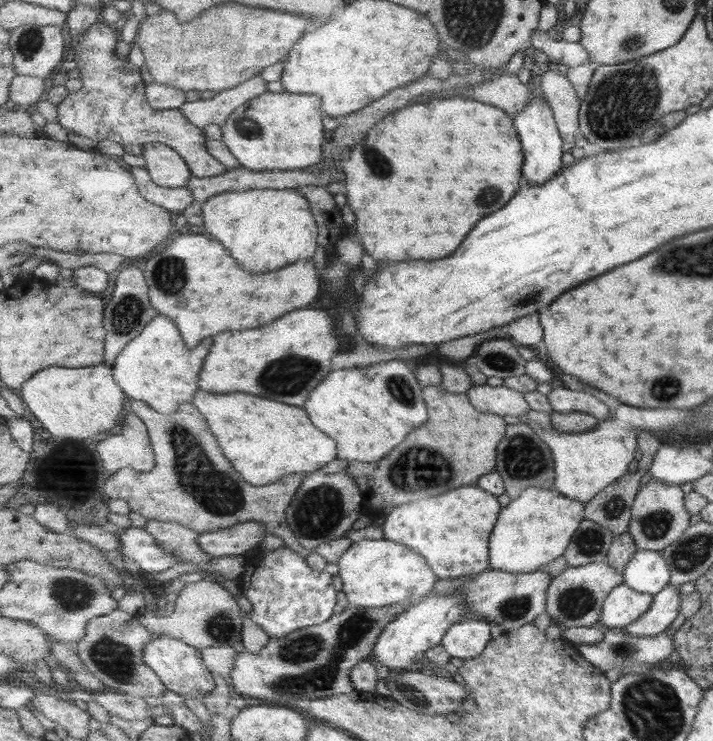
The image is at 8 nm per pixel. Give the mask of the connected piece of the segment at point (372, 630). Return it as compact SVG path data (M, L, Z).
M417 602L379 608L349 605L323 624L292 632L285 638L271 639L259 653L239 646L235 667L227 677L231 695L242 698L257 696L267 702L273 702L275 696L275 704L287 706L287 696L297 704L301 698L312 701L352 693L356 690L350 677L353 668L372 656L385 627L414 603Z

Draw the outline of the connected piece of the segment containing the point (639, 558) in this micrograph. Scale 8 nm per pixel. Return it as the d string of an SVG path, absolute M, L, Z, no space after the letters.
M637 549L624 566L623 583L635 592L657 594L669 584L669 573L660 551Z

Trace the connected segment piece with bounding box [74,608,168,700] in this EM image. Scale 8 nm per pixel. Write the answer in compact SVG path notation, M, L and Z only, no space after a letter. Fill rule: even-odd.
M119 608L108 615L91 620L87 629L85 638L74 644L77 654L89 672L101 679L108 690L152 700L160 697L168 689L157 672L144 661L146 644L156 635L140 623L140 616L133 616Z

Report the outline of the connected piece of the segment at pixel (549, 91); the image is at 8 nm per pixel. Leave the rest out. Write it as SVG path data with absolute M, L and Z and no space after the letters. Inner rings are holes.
M551 66L544 67L540 90L551 104L561 136L566 142L575 142L580 132L581 99L569 75L563 75Z

